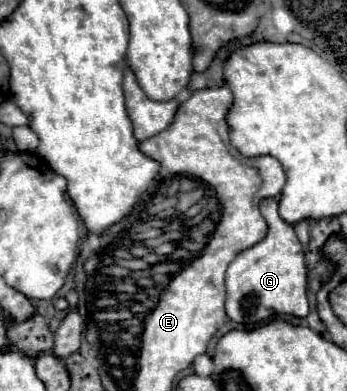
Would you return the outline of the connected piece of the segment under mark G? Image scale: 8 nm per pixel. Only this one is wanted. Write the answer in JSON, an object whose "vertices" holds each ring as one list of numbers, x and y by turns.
{"vertices":[[263,199,261,215,265,217,269,231,263,241,245,249,235,257,235,261,227,269,225,285,227,285,227,315,243,325,259,325,259,321,267,321,273,315,295,315,305,317,309,313,307,303,307,267,305,267,305,249,297,239,297,233,291,225,281,221,277,201]]}

